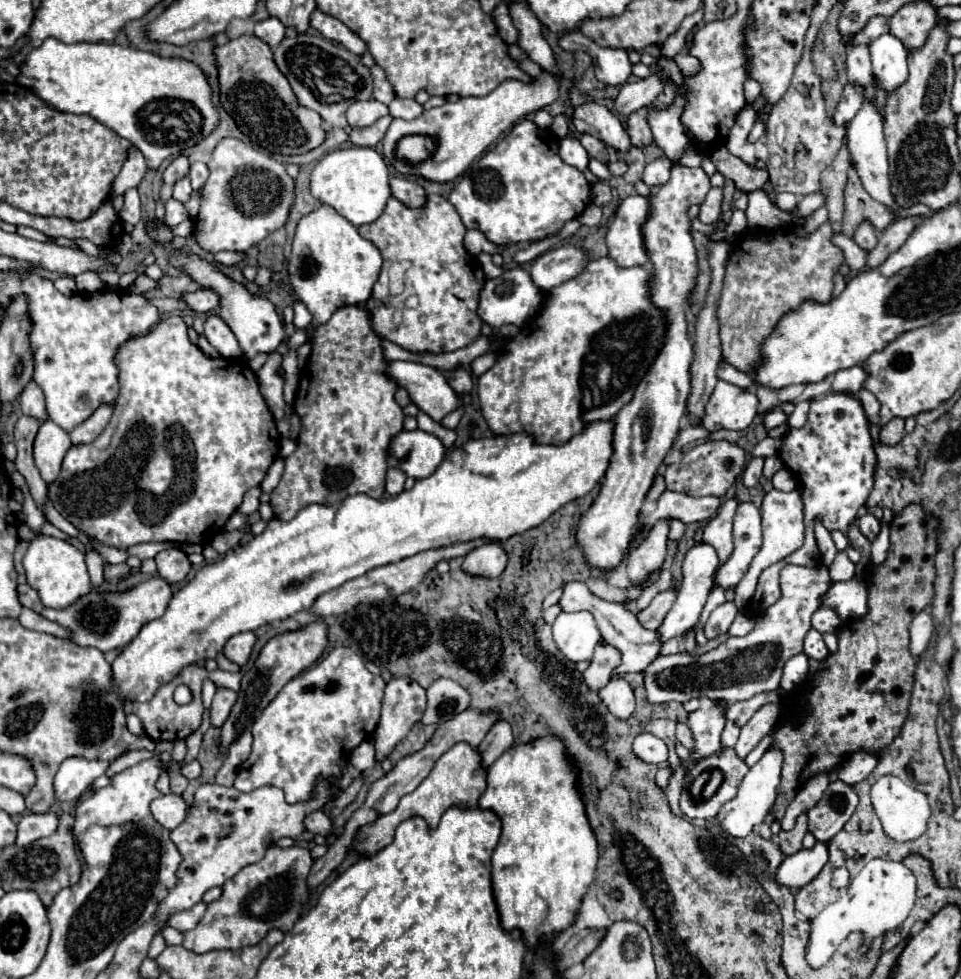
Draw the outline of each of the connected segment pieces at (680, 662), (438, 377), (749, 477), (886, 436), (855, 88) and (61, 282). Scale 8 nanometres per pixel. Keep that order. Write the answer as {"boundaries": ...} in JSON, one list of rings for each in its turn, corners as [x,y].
{"boundaries":[[[[786,565],[780,573],[782,597],[764,613],[758,615],[756,627],[744,637],[728,637],[722,645],[702,655],[678,653],[658,657],[644,669],[646,693],[650,703],[680,701],[686,703],[694,697],[708,697],[712,701],[730,705],[742,699],[750,699],[762,691],[774,691],[780,687],[784,665],[802,651],[802,641],[812,629],[812,615],[820,609],[822,597],[830,585],[828,569]]],[[[390,361],[388,375],[400,387],[408,389],[414,405],[434,421],[442,421],[448,413],[460,407],[458,393],[448,385],[444,375],[430,365]]],[[[754,457],[748,463],[748,467],[746,467],[744,475],[742,475],[742,481],[744,481],[746,487],[754,487],[758,483],[758,479],[762,477],[762,467],[764,467],[764,457]]],[[[894,417],[892,421],[888,421],[882,431],[880,431],[880,441],[886,445],[896,445],[902,437],[904,437],[904,419]]],[[[848,83],[844,87],[844,95],[842,95],[842,101],[838,103],[838,109],[834,113],[834,121],[838,125],[846,125],[862,107],[864,103],[864,89],[862,85],[854,85],[854,83]]],[[[61,277],[54,281],[54,286],[63,294],[71,295],[77,292],[76,284],[73,278]]]]}

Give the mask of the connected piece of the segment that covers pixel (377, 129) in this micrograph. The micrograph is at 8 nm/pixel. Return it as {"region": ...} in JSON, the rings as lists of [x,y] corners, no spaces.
{"region":[[[386,115],[386,117],[382,117],[382,119],[378,119],[374,125],[370,125],[370,127],[362,127],[362,129],[352,129],[352,133],[350,133],[350,141],[354,143],[354,145],[358,145],[358,147],[374,147],[378,141],[382,141],[384,139],[384,135],[386,135],[386,129],[388,129],[388,125],[392,123],[392,117],[390,115]]]}

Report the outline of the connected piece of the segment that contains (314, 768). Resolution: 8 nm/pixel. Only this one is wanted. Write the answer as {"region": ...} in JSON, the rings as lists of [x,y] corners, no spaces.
{"region":[[[336,647],[332,649],[322,661],[318,661],[314,667],[302,671],[298,677],[288,681],[282,691],[268,703],[268,707],[262,711],[262,715],[256,719],[252,725],[252,735],[254,735],[254,745],[248,761],[240,767],[234,787],[242,793],[250,793],[258,787],[264,785],[274,785],[284,789],[286,801],[298,803],[304,801],[312,795],[314,781],[318,775],[322,777],[338,777],[340,767],[338,761],[346,759],[350,751],[368,739],[376,723],[380,719],[382,711],[382,697],[384,697],[384,679],[378,675],[372,675],[364,659],[358,657],[354,651],[346,647]]]}

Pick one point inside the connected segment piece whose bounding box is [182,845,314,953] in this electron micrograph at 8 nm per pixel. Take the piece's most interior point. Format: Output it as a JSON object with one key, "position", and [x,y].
{"position":[270,894]}

